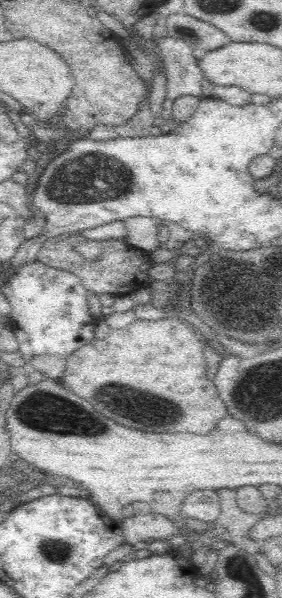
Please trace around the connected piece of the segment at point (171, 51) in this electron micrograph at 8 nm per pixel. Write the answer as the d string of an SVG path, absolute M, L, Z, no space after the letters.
M168 35L157 41L167 78L166 96L160 116L169 121L172 120L171 106L174 98L182 94L193 94L203 98L200 85L205 78L199 66L199 53L192 48L191 44Z

